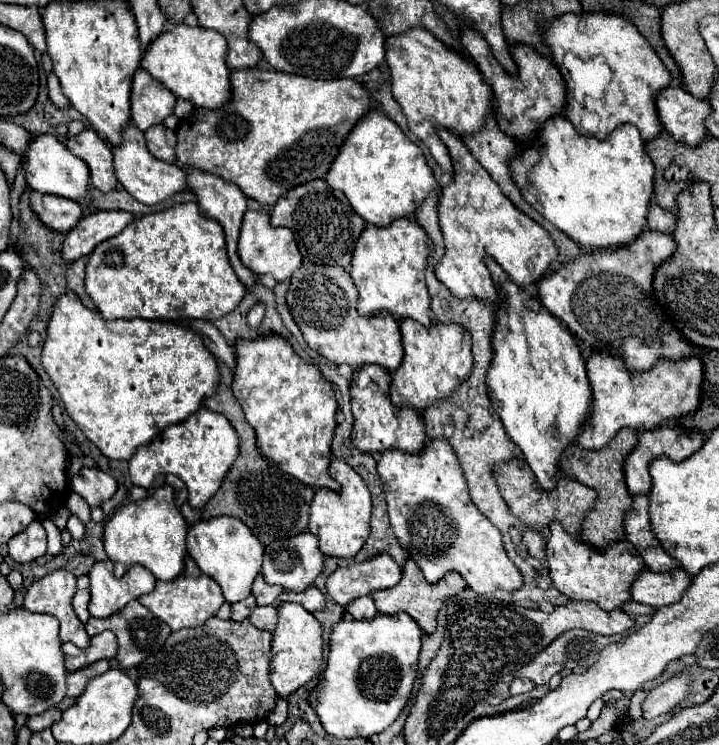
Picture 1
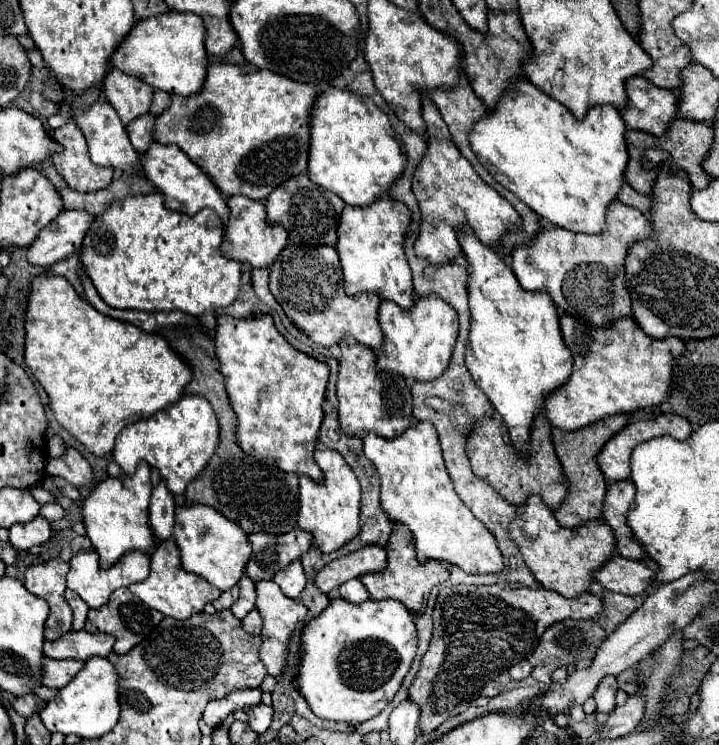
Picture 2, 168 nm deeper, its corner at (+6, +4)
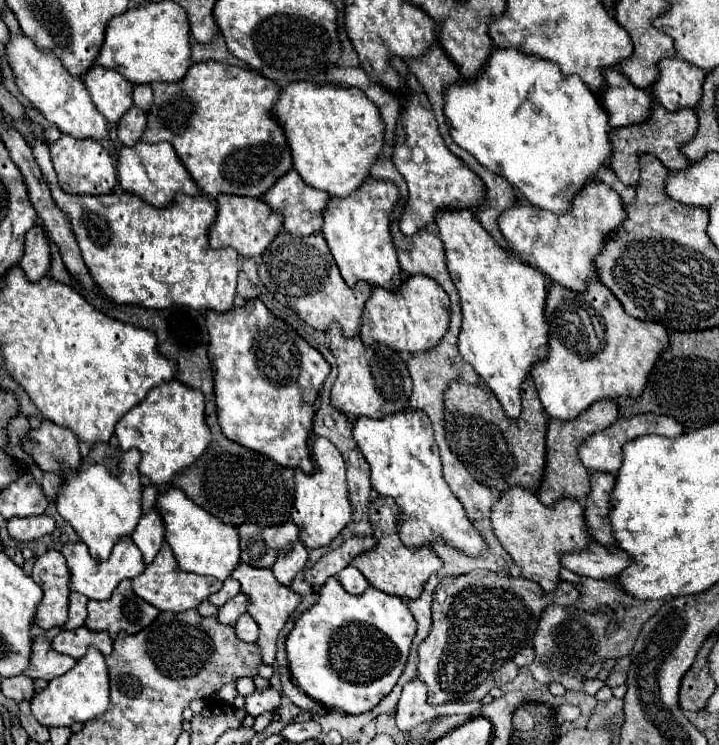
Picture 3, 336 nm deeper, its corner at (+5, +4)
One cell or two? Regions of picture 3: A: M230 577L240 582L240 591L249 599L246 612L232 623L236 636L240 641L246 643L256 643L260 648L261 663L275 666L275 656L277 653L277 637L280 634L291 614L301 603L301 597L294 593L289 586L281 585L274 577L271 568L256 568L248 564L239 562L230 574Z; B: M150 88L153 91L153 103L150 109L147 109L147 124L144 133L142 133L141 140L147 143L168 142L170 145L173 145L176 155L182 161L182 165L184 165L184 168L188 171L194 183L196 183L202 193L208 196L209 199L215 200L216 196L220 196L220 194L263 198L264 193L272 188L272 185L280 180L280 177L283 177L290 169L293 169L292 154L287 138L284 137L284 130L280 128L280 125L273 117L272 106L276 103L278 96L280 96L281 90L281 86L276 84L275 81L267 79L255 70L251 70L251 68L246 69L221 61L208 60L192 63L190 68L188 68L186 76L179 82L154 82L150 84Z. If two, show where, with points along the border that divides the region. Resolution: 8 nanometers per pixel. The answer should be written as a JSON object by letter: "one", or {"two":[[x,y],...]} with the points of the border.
{"A":{"two":[[247,611],[258,628],[255,642]]},"B":"one"}

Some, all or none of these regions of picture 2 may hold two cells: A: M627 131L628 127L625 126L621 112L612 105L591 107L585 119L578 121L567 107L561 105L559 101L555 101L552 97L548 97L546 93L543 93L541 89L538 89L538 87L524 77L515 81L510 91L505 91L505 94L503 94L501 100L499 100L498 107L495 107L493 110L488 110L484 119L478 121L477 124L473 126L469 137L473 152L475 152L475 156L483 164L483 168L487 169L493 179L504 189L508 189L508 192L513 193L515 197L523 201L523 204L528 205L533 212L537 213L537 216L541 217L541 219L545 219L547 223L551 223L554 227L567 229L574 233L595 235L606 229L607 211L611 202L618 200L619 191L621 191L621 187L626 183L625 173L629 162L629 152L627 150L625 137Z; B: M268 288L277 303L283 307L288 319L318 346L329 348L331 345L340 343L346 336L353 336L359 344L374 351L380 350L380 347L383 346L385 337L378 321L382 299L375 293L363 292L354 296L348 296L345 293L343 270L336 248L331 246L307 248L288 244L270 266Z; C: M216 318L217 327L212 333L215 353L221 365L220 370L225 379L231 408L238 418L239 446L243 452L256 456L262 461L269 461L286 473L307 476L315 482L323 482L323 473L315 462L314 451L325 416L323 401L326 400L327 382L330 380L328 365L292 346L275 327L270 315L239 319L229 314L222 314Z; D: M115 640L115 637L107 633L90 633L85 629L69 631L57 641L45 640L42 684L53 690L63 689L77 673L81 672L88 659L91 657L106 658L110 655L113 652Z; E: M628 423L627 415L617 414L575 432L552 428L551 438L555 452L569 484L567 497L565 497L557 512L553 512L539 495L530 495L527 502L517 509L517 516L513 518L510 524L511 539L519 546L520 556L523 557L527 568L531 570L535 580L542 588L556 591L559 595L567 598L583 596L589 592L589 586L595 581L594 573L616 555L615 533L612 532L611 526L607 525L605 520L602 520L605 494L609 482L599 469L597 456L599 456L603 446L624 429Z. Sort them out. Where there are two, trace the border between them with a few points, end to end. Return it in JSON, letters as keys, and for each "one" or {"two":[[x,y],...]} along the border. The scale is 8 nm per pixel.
{"A":"one","B":"one","C":"one","D":{"two":[[44,656],[58,659],[79,658],[84,662]]},"E":{"two":[[554,512],[554,517],[563,526],[571,528],[591,520],[601,520]]}}

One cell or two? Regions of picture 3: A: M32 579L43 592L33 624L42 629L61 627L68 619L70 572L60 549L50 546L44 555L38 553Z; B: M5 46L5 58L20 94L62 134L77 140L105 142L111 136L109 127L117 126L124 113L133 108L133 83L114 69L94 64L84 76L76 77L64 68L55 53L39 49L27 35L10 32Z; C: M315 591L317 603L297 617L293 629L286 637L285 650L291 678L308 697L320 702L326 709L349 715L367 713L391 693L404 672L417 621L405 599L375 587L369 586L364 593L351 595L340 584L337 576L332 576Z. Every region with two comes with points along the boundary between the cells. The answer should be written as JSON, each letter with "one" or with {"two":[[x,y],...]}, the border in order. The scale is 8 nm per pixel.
{"A":"one","B":{"two":[[81,77],[91,102],[110,125]]},"C":"one"}

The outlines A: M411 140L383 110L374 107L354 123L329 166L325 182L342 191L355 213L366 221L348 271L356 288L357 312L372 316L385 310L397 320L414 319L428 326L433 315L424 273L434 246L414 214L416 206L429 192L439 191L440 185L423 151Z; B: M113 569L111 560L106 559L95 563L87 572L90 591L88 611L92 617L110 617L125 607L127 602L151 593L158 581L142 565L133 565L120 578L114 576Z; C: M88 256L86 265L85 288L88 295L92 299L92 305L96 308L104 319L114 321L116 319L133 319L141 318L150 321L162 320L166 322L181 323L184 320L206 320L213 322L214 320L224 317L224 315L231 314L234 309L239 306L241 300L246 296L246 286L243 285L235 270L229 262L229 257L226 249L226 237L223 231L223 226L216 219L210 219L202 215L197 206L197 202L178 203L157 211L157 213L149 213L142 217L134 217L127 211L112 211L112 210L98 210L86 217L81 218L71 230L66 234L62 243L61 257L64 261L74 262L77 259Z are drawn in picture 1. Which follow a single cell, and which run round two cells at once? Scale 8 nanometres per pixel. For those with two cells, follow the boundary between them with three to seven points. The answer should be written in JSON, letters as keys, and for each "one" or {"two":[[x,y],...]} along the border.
{"A":{"two":[[413,218],[396,218],[384,226],[378,226],[370,222],[366,223]]},"B":"one","C":{"two":[[134,218],[119,232],[103,240],[87,255]]}}

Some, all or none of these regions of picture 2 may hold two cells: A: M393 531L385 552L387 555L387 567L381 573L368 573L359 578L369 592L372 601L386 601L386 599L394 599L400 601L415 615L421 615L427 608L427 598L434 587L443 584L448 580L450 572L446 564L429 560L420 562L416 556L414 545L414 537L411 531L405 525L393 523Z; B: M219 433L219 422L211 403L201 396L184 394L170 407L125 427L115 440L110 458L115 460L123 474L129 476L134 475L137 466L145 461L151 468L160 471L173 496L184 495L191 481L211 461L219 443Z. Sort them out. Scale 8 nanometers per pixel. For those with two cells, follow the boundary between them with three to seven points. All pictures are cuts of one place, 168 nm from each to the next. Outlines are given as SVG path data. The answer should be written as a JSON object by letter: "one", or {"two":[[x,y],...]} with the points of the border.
{"A":"one","B":"one"}

